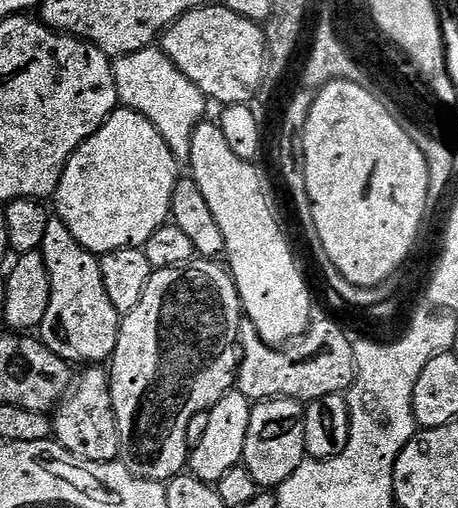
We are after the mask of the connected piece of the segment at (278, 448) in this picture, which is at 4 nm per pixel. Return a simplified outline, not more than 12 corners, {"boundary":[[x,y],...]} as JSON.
{"boundary":[[264,399],[250,413],[242,466],[278,489],[306,462],[304,408]]}

